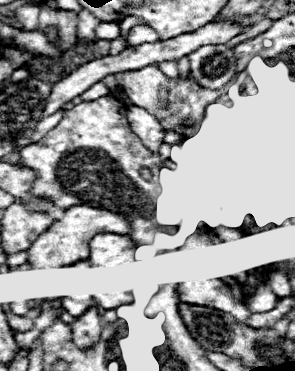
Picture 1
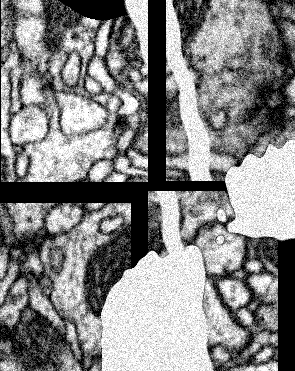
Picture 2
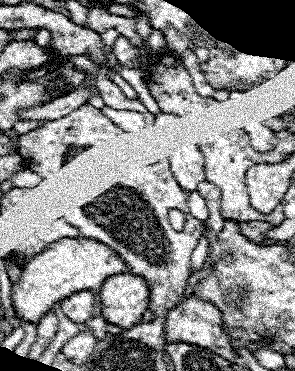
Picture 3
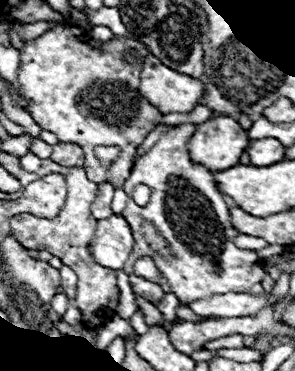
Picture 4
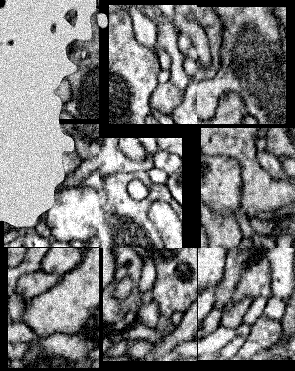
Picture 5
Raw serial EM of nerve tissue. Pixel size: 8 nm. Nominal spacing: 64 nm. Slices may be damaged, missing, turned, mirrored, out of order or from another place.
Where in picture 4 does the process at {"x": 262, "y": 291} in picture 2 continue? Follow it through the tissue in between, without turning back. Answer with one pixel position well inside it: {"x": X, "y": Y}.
{"x": 284, "y": 110}

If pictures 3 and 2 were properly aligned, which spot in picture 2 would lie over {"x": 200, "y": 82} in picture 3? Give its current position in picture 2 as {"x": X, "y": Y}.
{"x": 11, "y": 176}

